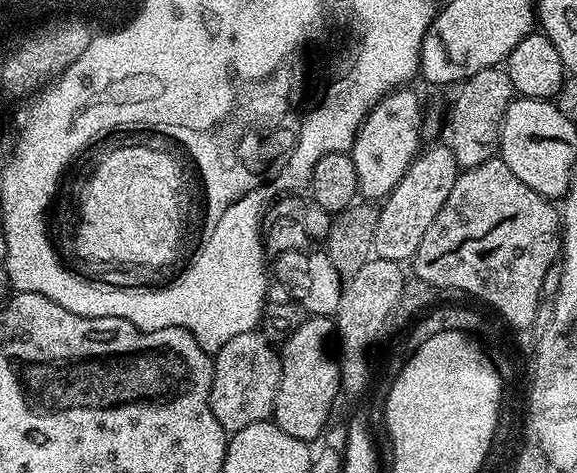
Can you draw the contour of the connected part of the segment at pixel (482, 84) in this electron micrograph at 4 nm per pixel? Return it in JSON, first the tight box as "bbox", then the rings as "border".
{"bbox":[444,65,516,170],"border":[[[493,65],[484,71],[476,71],[468,80],[457,86],[454,106],[444,121],[444,137],[459,170],[471,169],[485,161],[491,161],[499,152],[502,143],[504,111],[516,94],[505,68]]]}

